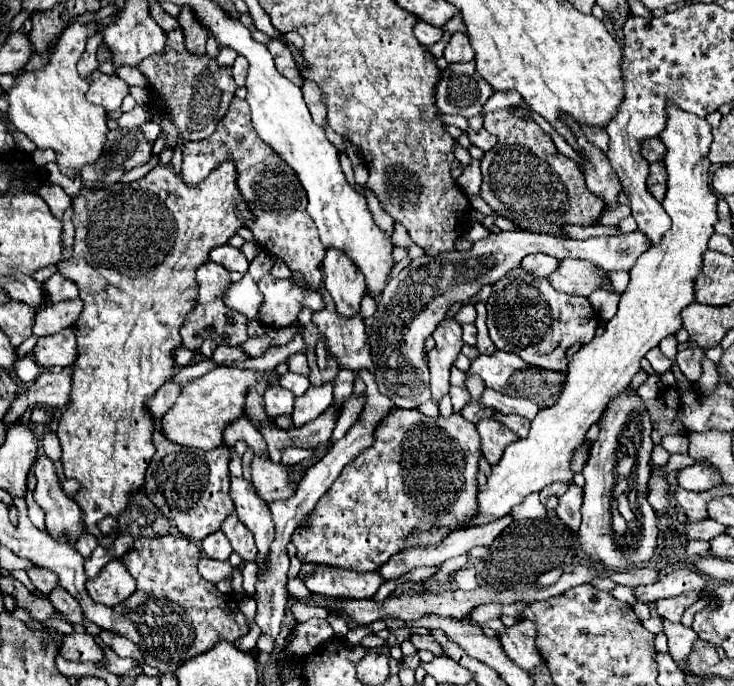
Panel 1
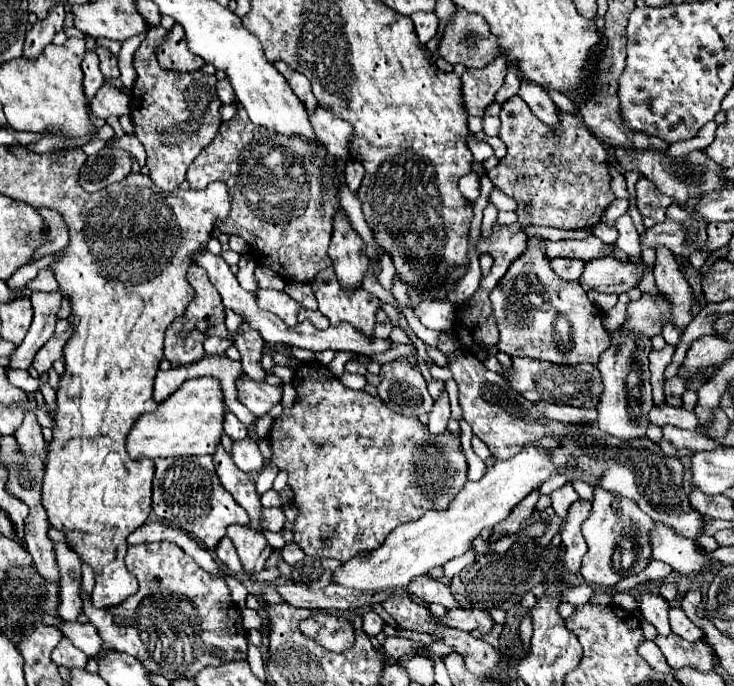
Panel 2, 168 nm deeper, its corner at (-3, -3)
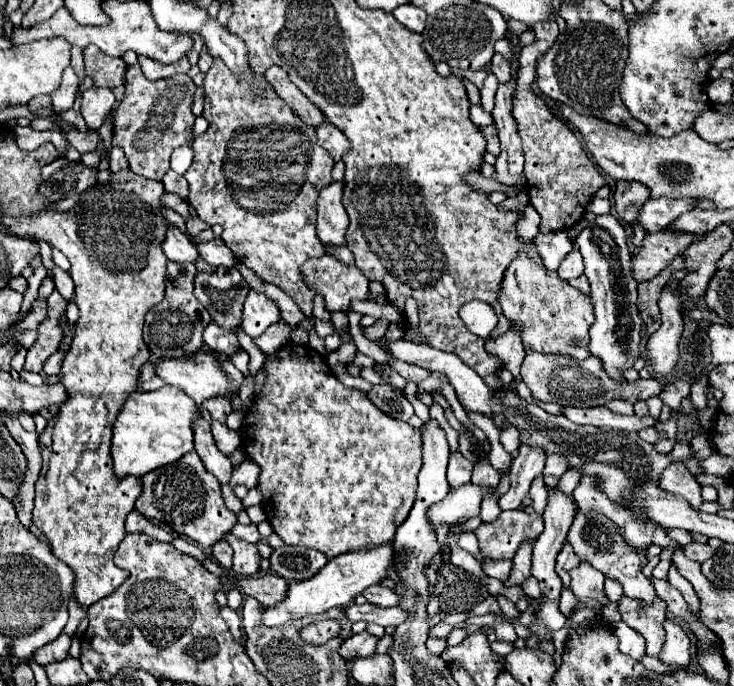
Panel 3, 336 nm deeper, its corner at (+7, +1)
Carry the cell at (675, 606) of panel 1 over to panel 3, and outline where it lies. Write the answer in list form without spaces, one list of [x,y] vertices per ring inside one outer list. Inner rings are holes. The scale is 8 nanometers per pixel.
[[[673,619],[665,621],[665,631],[667,631],[667,641],[657,655],[657,659],[665,665],[675,669],[685,669],[689,665],[689,637],[683,631],[679,623],[673,623]]]

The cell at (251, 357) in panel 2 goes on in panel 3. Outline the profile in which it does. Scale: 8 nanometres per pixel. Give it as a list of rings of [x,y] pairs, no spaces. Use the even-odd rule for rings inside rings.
[[[217,267],[213,273],[195,275],[195,297],[207,307],[219,327],[231,331],[241,325],[241,307],[249,285],[235,267]]]

